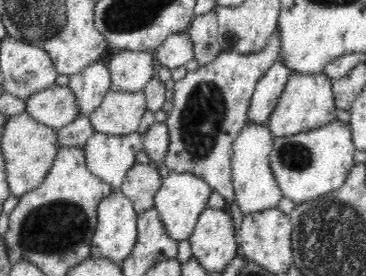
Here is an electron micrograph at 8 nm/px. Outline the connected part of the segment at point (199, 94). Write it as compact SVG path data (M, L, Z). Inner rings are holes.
M276 30L261 52L251 54L222 52L213 62L200 65L196 71L188 72L184 78L174 83L172 110L164 122L168 127L169 136L168 152L165 156L166 168L169 172L192 173L196 177L203 178L213 192L218 192L224 197L227 202L224 209L228 211L230 204L235 200L231 168L232 144L247 122L246 113L250 110L250 100L258 81L277 62L280 48L282 48L280 31Z

